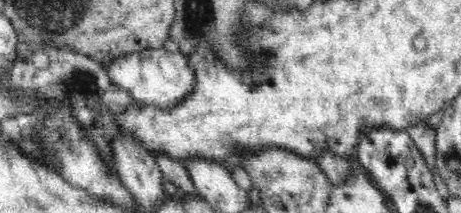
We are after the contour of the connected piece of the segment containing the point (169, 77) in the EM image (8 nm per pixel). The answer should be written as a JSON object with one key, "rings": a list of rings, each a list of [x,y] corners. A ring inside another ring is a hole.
{"rings":[[[164,47],[144,48],[119,57],[106,69],[110,81],[129,91],[135,103],[153,105],[160,109],[170,109],[178,105],[192,93],[196,85],[195,74],[190,68],[188,57],[182,52],[170,52]]]}

